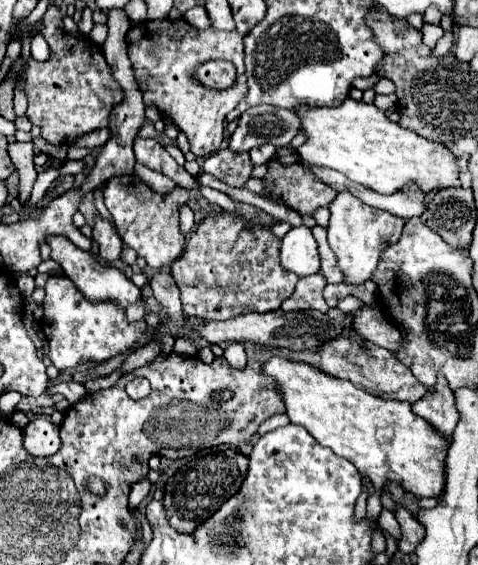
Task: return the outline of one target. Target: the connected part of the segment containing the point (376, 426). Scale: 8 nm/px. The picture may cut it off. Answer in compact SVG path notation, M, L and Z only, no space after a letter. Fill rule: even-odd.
M272 356L260 370L272 376L286 404L292 424L304 426L320 446L350 460L362 476L368 476L376 490L386 480L406 486L416 496L440 496L444 488L446 438L440 436L424 418L416 418L408 402L384 400L368 394L348 380L332 378L316 366ZM418 420L418 426L416 426Z

